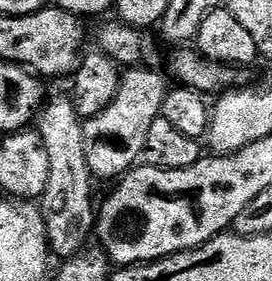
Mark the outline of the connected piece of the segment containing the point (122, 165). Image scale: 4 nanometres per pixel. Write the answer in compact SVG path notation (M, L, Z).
M147 65L124 70L119 81L117 95L109 105L109 109L99 113L97 117L83 120L85 161L89 161L89 169L96 180L118 180L142 160L143 150L145 149L145 136L149 134L149 128L153 125L153 121L157 121L161 117L161 105L165 101L169 90L168 80L166 78L163 80L157 72L151 70L155 69Z

